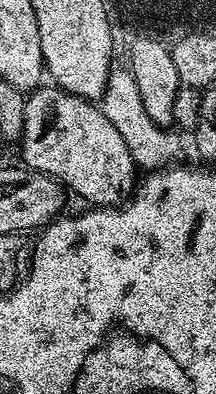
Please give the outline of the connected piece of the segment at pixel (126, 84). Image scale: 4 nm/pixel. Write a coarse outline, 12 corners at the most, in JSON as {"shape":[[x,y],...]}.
{"shape":[[127,68],[111,70],[100,108],[135,166],[177,162],[179,130],[152,122]]}

